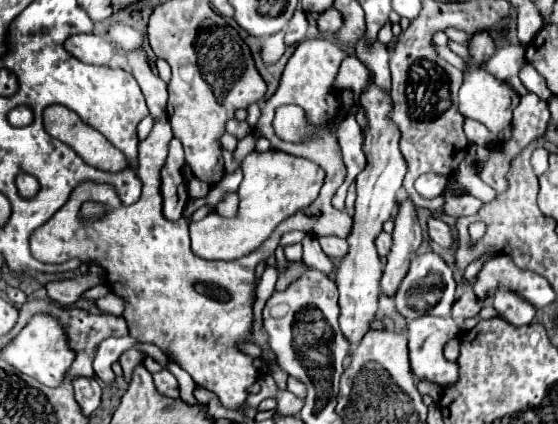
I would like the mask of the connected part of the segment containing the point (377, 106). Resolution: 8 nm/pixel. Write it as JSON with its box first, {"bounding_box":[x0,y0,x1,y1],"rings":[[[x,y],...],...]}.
{"bounding_box":[334,84,406,344],"rings":[[[372,84],[362,96],[360,104],[366,110],[368,128],[364,130],[364,152],[368,158],[366,168],[356,176],[356,214],[354,214],[354,226],[348,240],[348,252],[340,260],[336,268],[334,282],[340,292],[340,328],[344,336],[356,344],[362,340],[362,336],[368,330],[370,318],[378,312],[378,294],[380,294],[380,276],[382,276],[382,264],[378,260],[374,238],[382,232],[382,224],[390,218],[394,206],[396,206],[396,194],[402,186],[404,174],[406,174],[406,162],[398,148],[400,132],[394,126],[394,122],[388,118],[388,112],[392,110],[392,100],[386,92],[382,92],[376,84]]]}

